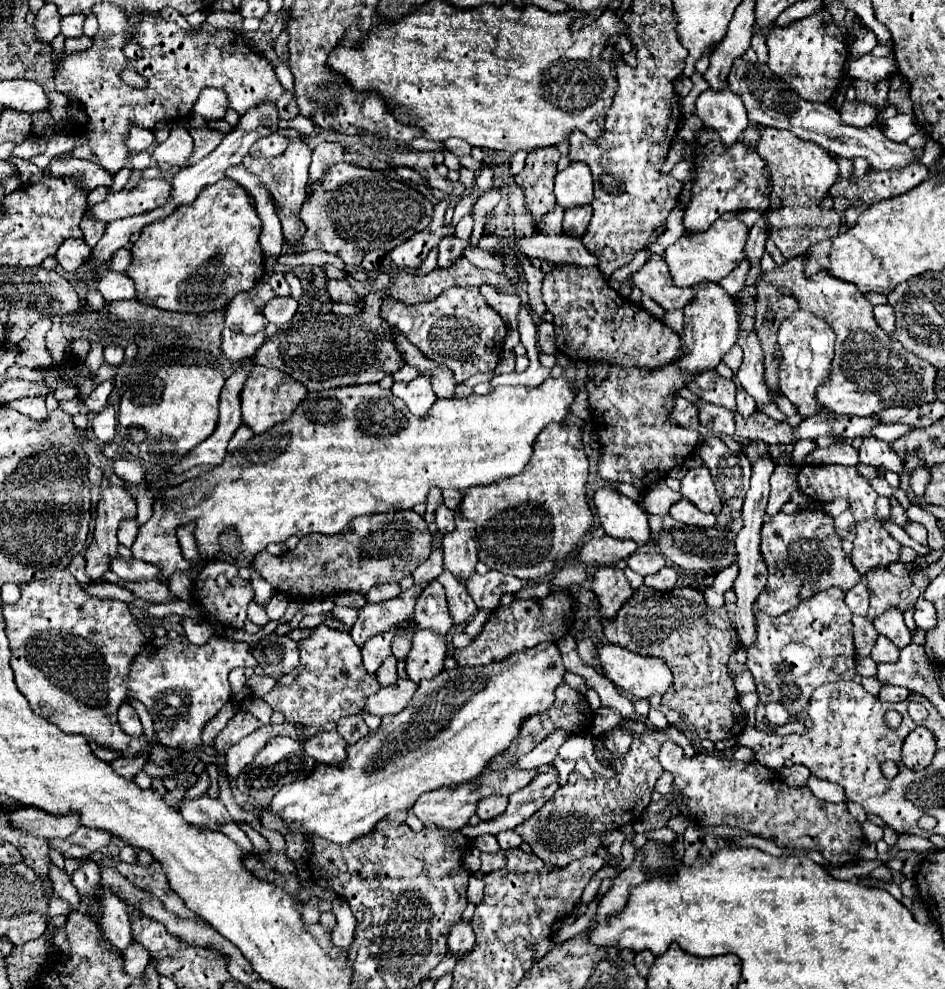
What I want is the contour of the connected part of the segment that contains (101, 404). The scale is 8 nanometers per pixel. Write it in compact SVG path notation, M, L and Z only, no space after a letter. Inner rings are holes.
M106 380L96 386L96 390L84 400L84 404L90 408L90 412L98 414L108 406L108 396L110 396L112 388L114 388L114 380Z

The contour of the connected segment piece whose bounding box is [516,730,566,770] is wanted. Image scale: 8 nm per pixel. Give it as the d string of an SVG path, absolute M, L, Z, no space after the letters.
M554 732L548 738L544 738L532 752L528 752L524 758L520 758L516 762L516 768L520 770L534 770L540 768L544 764L552 764L554 758L558 756L558 748L562 746L562 742L566 740L566 732Z

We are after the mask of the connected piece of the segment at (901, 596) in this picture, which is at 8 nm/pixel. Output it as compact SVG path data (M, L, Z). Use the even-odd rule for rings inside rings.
M872 568L872 572L866 572L864 578L868 580L870 592L870 620L880 616L890 606L906 610L906 606L914 604L920 596L920 590L910 582L908 576L896 578L888 572L888 568Z

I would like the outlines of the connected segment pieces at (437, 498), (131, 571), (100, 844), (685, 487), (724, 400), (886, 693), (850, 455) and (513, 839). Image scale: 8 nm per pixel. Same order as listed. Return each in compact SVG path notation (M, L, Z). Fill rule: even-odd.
M432 488L428 492L428 500L426 500L426 514L424 514L424 520L426 522L432 522L434 520L434 512L436 508L442 504L442 490L440 488Z
M116 556L110 564L112 572L116 572L122 580L160 580L160 574L158 574L158 568L152 566L152 564L144 564L142 560L136 560L136 558L130 558L130 560L124 560L120 556Z
M78 828L78 832L70 834L68 838L50 840L50 848L60 850L66 858L86 858L96 850L102 850L110 844L114 836L108 832L100 832L98 828Z
M704 464L688 470L688 474L682 478L680 492L684 498L688 498L692 504L696 504L696 508L700 508L702 512L718 514L722 510L722 502L716 494L712 476L710 476L708 468L704 468Z
M714 368L712 370L704 370L692 378L688 378L686 382L688 390L694 392L696 396L710 400L714 404L726 406L734 412L734 394L736 394L736 382L732 378L724 378L720 376Z
M884 684L882 686L882 690L880 690L880 700L882 702L902 702L902 700L906 700L908 698L908 688L900 688L900 686L888 686L888 684Z
M852 446L816 448L814 450L814 462L810 462L810 456L808 456L806 464L844 464L844 466L856 466L858 464L858 452Z
M506 830L506 832L500 832L498 836L498 844L502 850L510 850L510 848L520 848L520 844L524 842L514 830Z

